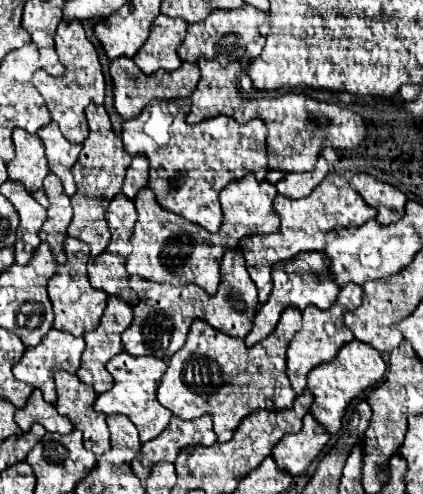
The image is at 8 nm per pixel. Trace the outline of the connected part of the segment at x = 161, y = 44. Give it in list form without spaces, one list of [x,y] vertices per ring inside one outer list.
[[[159,15],[151,25],[147,41],[133,57],[137,67],[145,75],[155,73],[157,69],[177,69],[181,65],[177,49],[183,41],[183,35],[187,34],[187,27],[183,19]]]

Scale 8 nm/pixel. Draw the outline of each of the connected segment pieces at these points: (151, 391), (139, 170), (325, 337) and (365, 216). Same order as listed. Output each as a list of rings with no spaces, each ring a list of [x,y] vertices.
[[[115,355],[115,359],[111,359],[107,363],[107,371],[111,373],[111,377],[115,379],[115,385],[111,391],[103,393],[97,397],[95,401],[95,411],[105,413],[105,415],[113,415],[113,413],[121,413],[127,415],[131,419],[131,423],[139,429],[139,437],[141,443],[155,439],[167,425],[171,419],[171,411],[167,411],[159,401],[157,401],[157,387],[161,383],[163,373],[167,371],[167,365],[163,359],[155,359],[155,357],[139,357],[139,359],[131,359],[131,355]]]
[[[135,155],[123,181],[123,195],[127,199],[135,199],[137,193],[143,187],[147,187],[147,181],[149,181],[149,163],[143,155]]]
[[[345,285],[341,291],[339,291],[339,297],[335,301],[335,305],[327,311],[319,311],[317,307],[307,307],[303,311],[303,325],[301,329],[295,333],[295,337],[291,339],[289,347],[287,347],[287,377],[291,381],[291,387],[295,391],[295,395],[301,395],[305,391],[305,379],[307,379],[307,373],[321,365],[321,363],[327,363],[331,359],[335,359],[337,351],[349,343],[353,339],[353,333],[343,325],[343,313],[349,309],[349,307],[359,307],[361,305],[361,297],[363,297],[363,289],[359,285]]]
[[[331,175],[323,179],[317,189],[313,189],[308,197],[301,199],[289,199],[283,195],[277,195],[273,199],[273,209],[281,221],[281,229],[273,235],[247,235],[239,241],[239,249],[245,259],[245,267],[249,271],[249,277],[257,285],[259,293],[259,305],[267,303],[271,295],[271,269],[279,261],[289,261],[299,253],[307,251],[321,251],[327,245],[327,235],[333,229],[339,227],[359,227],[376,216],[376,209],[370,207],[361,199],[361,195],[349,185],[349,181],[341,175]]]

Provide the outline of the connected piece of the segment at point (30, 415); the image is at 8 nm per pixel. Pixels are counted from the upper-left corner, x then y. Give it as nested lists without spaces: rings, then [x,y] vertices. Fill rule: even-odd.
[[[35,389],[31,393],[31,397],[27,399],[25,407],[17,411],[15,421],[23,429],[29,429],[33,423],[41,423],[49,433],[69,433],[73,429],[71,421],[67,417],[59,415],[53,405],[45,403],[43,393],[39,389]]]

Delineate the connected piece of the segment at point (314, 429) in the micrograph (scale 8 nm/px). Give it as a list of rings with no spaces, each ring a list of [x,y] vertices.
[[[305,415],[303,429],[299,433],[285,435],[275,445],[273,459],[283,473],[295,477],[311,465],[311,461],[323,451],[327,441],[327,429],[323,429],[323,425],[319,425],[311,415]]]

